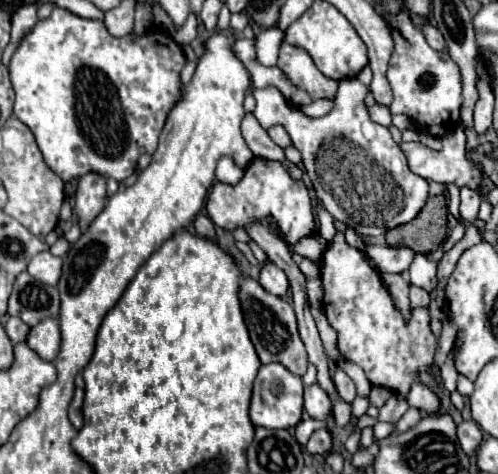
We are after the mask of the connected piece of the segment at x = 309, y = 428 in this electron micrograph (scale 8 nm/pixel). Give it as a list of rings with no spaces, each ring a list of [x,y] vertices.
[[[304,418],[304,420],[300,420],[298,426],[296,426],[296,440],[304,446],[304,444],[308,442],[310,434],[312,434],[314,430],[318,430],[318,428],[326,428],[327,423],[328,420],[314,420],[314,418]]]

